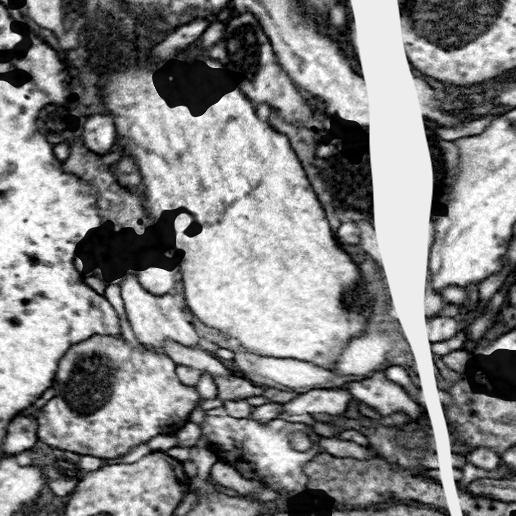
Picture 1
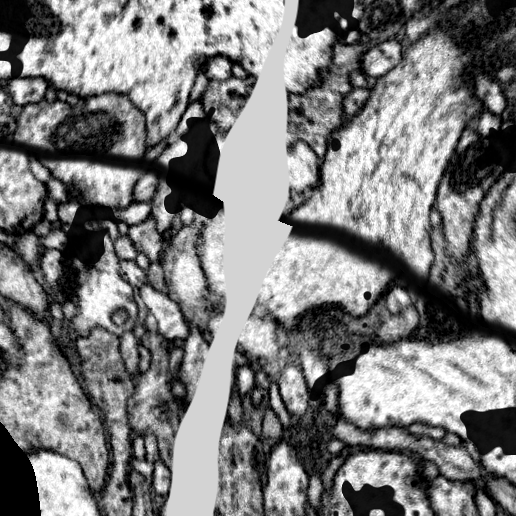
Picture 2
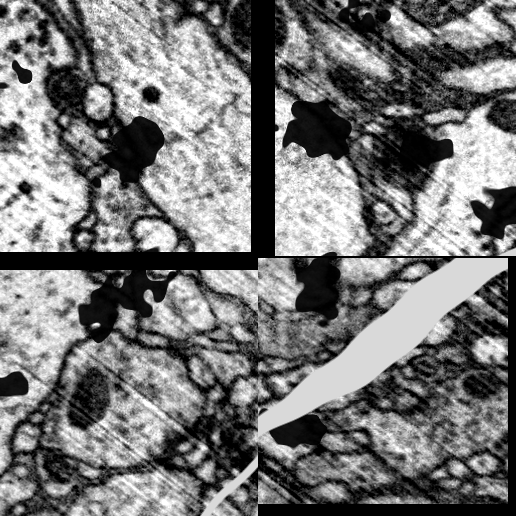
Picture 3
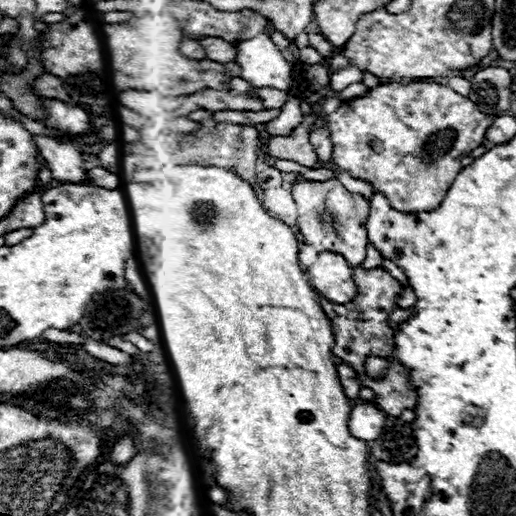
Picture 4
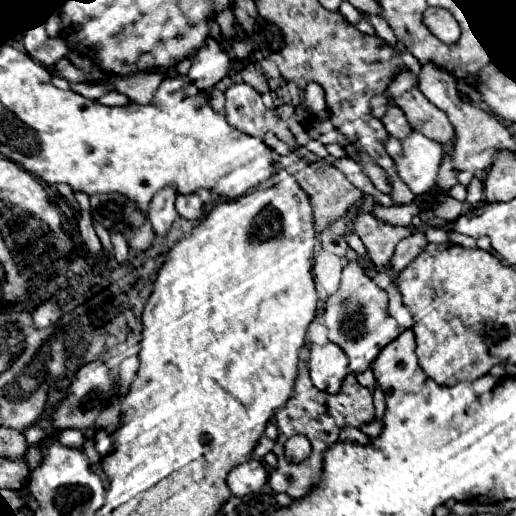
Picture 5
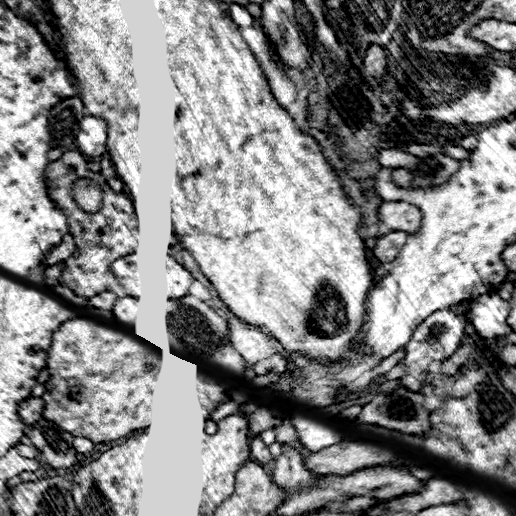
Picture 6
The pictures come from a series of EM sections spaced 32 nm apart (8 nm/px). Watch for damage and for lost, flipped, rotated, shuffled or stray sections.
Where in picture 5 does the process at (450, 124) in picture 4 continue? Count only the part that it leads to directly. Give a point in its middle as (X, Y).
(469, 308)

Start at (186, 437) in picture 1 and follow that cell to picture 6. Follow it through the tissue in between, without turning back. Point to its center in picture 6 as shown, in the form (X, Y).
(116, 507)

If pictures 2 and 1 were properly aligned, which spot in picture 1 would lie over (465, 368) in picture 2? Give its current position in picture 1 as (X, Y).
(479, 177)

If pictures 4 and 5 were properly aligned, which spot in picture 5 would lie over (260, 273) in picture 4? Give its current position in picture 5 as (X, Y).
(268, 309)

